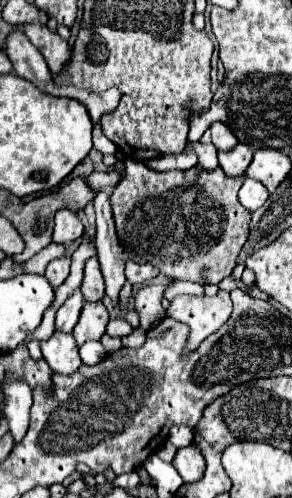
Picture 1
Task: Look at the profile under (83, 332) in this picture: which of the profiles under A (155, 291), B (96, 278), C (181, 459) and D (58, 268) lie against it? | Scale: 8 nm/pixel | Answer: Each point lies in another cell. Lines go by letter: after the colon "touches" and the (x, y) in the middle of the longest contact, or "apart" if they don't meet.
A: apart
B: touches (92, 301)
C: apart
D: apart

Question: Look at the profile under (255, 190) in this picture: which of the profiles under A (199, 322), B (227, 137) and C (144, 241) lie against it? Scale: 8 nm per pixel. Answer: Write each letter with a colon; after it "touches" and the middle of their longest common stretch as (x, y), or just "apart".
A: apart
B: apart
C: touches (238, 199)

